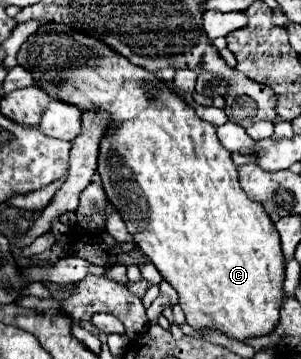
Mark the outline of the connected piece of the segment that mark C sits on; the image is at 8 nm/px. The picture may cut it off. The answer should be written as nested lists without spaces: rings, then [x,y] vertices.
[[[43,24],[37,32],[33,32],[27,42],[23,44],[23,48],[17,54],[19,66],[23,66],[25,70],[29,70],[35,78],[35,86],[39,86],[43,92],[47,92],[51,98],[77,106],[81,108],[81,112],[89,112],[89,110],[99,110],[99,112],[107,112],[111,116],[111,122],[101,138],[101,146],[99,146],[99,158],[97,158],[97,174],[101,176],[103,188],[107,198],[111,200],[111,204],[117,208],[117,212],[123,216],[127,230],[133,234],[135,244],[141,248],[141,252],[155,264],[155,268],[161,272],[163,280],[167,280],[179,294],[179,306],[183,308],[185,316],[187,316],[187,324],[191,324],[195,330],[199,328],[217,328],[225,334],[229,334],[231,338],[237,340],[245,340],[249,336],[263,336],[269,334],[277,322],[279,322],[279,308],[281,308],[281,292],[283,292],[283,280],[285,280],[285,260],[279,248],[279,234],[275,232],[275,226],[271,222],[271,218],[267,216],[267,212],[263,210],[263,206],[255,200],[251,200],[241,184],[239,184],[239,174],[237,174],[237,166],[231,160],[231,152],[227,148],[223,148],[223,144],[217,138],[215,126],[201,120],[195,114],[195,108],[191,104],[187,104],[165,80],[157,78],[153,72],[139,68],[135,64],[131,64],[125,56],[119,56],[111,46],[103,44],[103,40],[95,40],[93,36],[75,32],[75,28],[67,28],[65,24]]]

